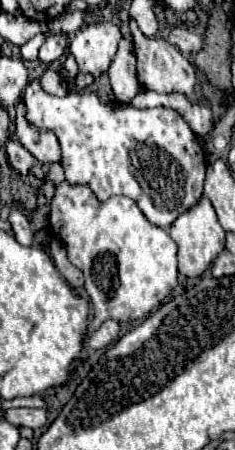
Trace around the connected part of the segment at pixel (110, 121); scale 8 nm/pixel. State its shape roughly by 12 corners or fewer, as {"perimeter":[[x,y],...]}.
{"perimeter":[[94,93],[22,99],[68,183],[126,195],[168,229],[206,157],[176,111]]}

